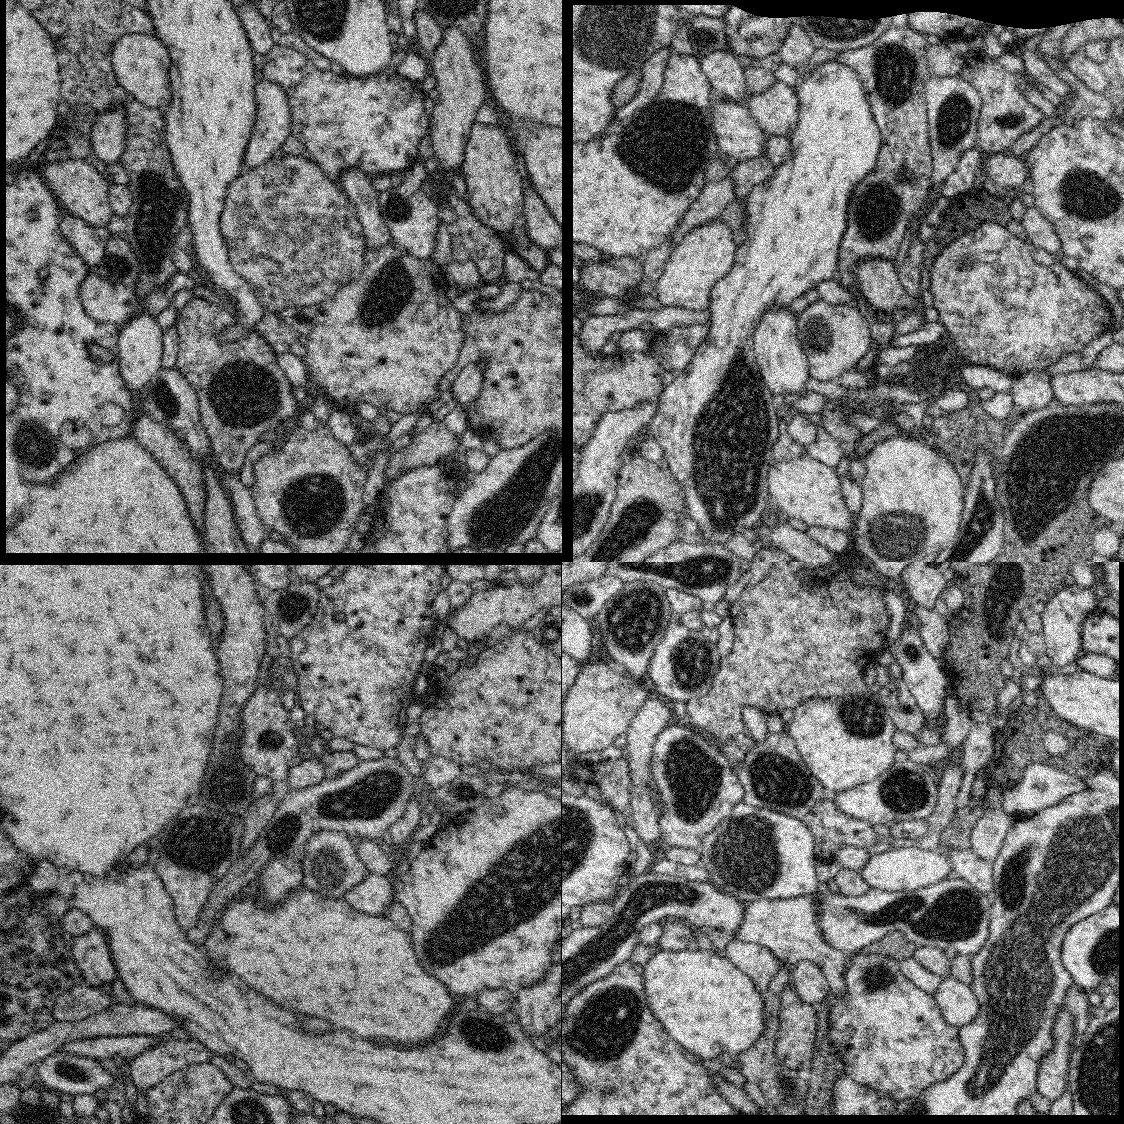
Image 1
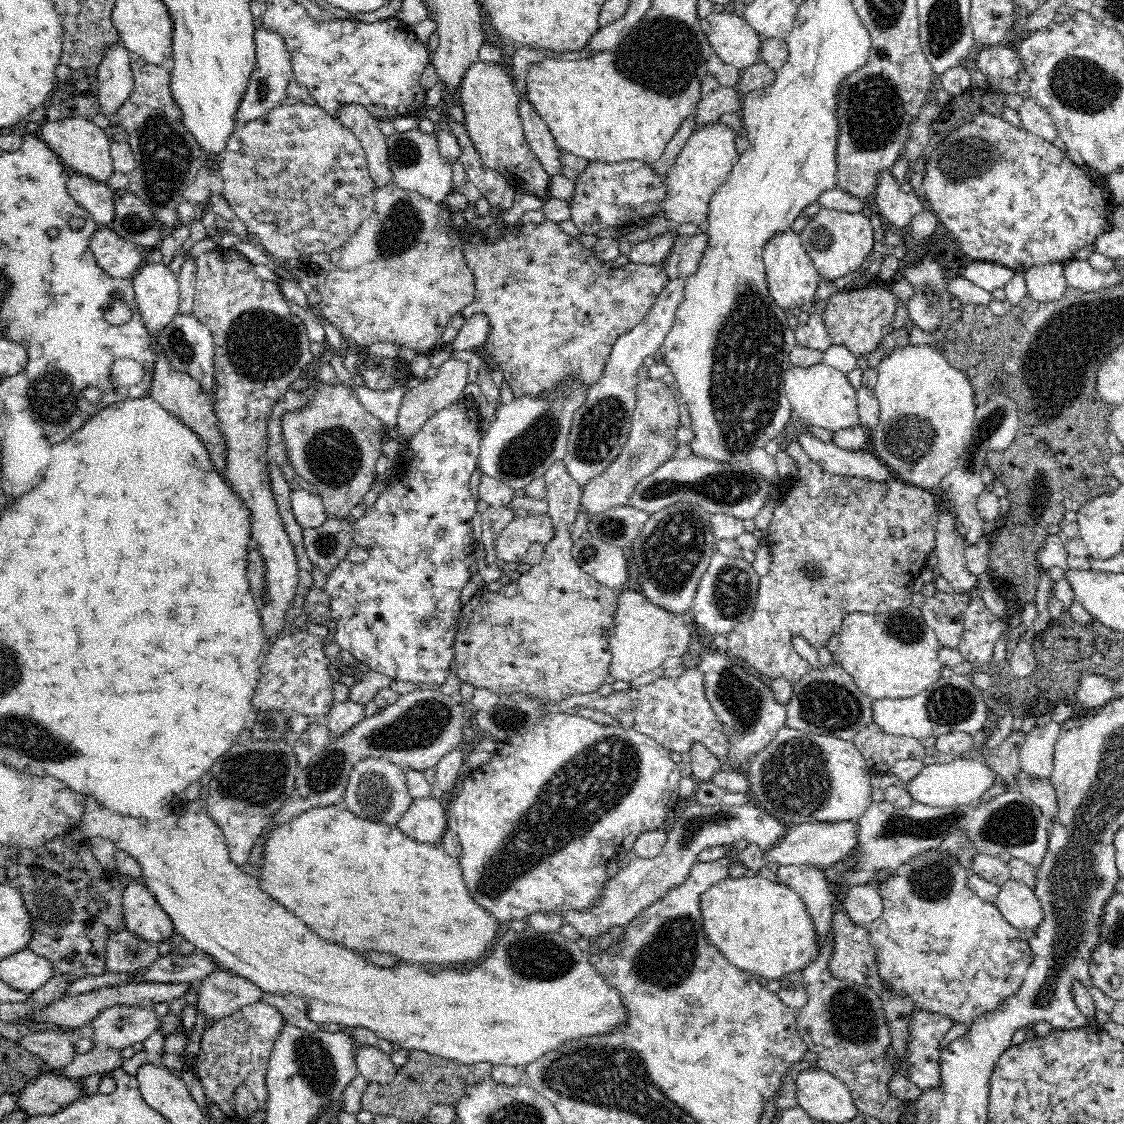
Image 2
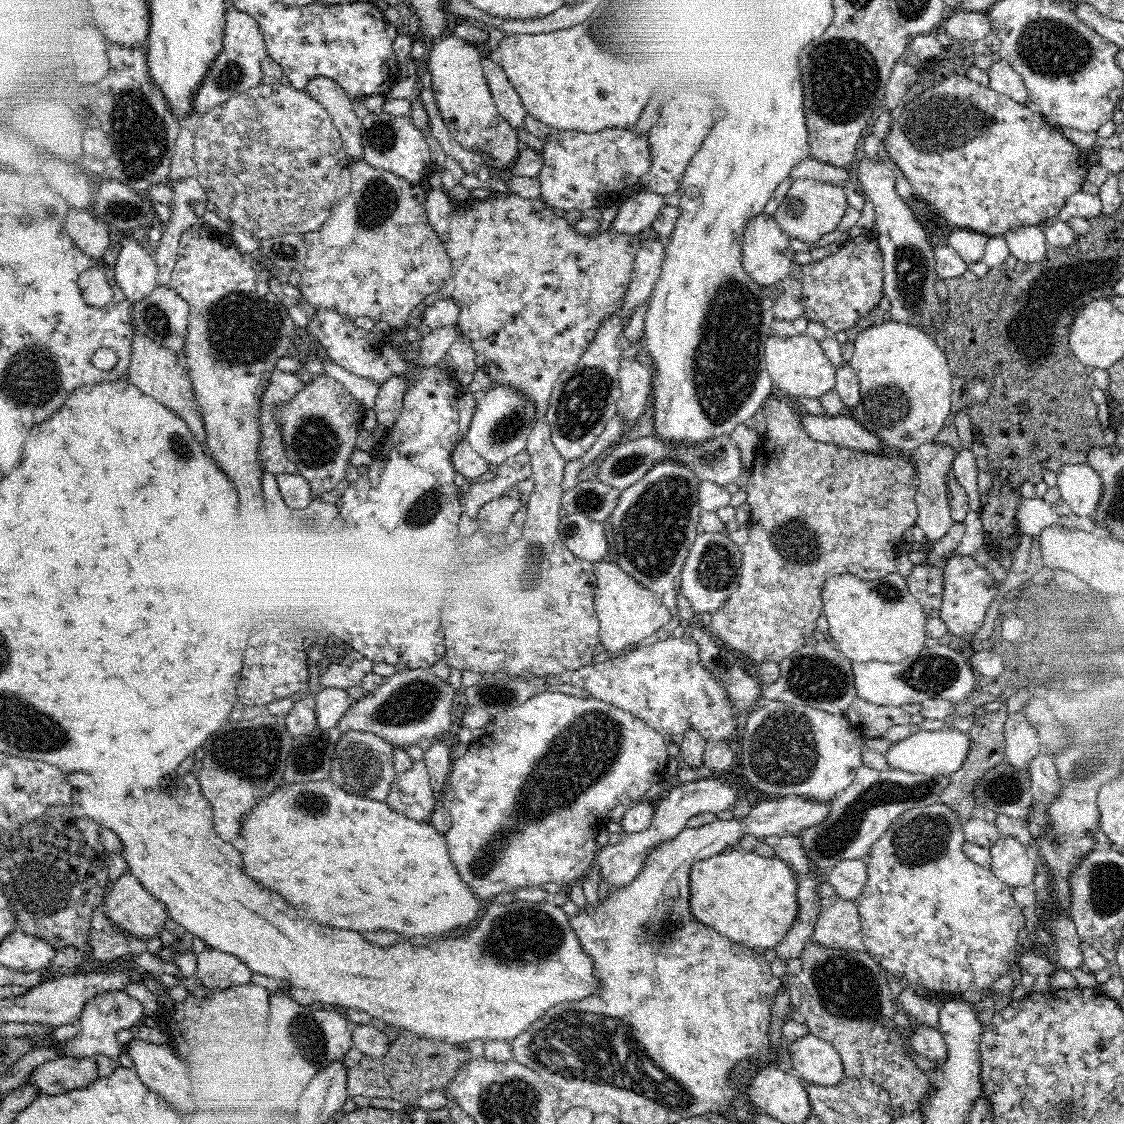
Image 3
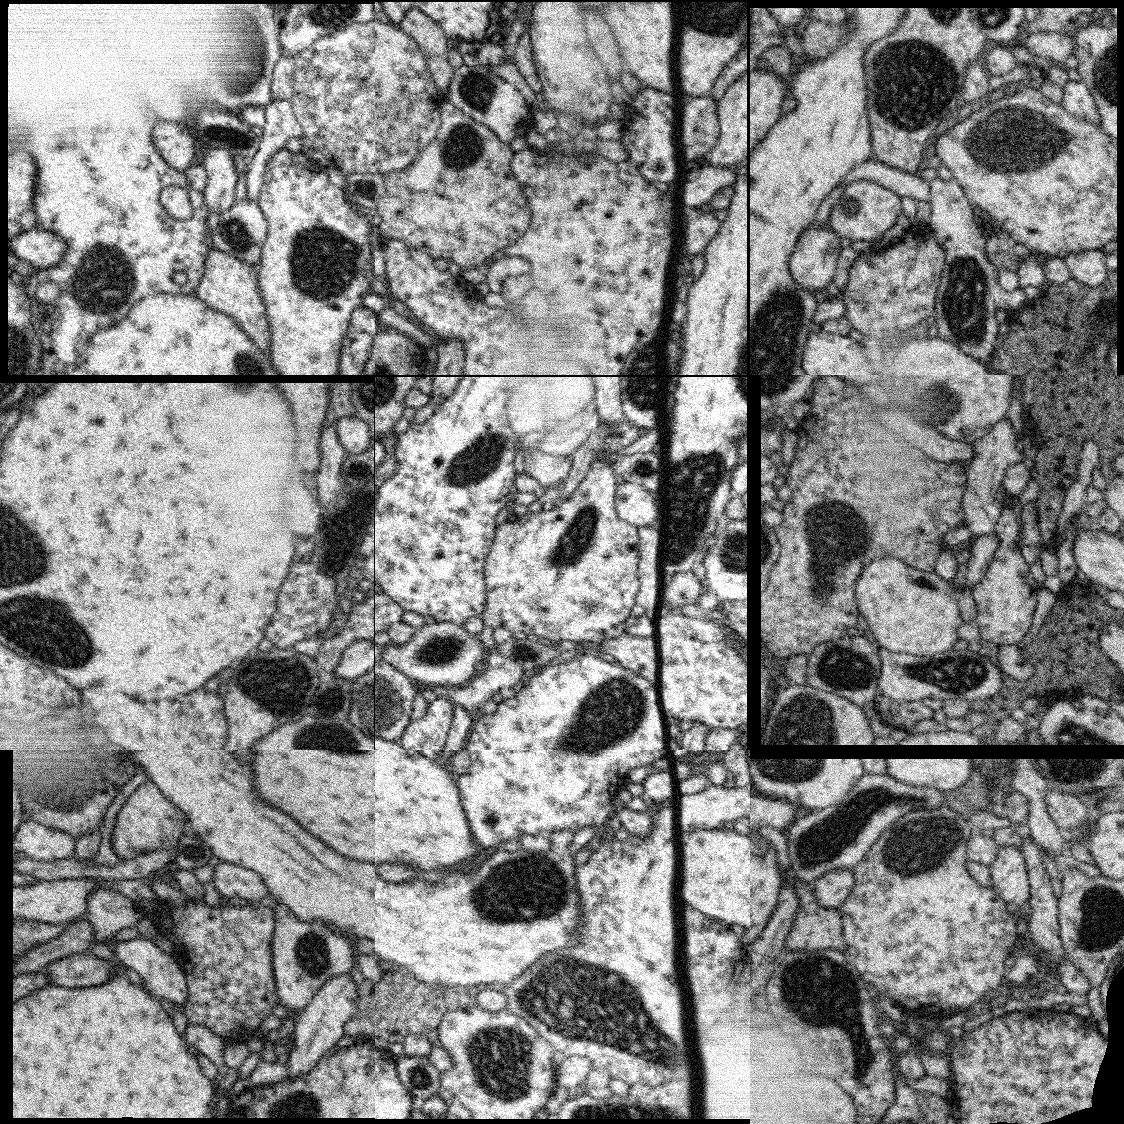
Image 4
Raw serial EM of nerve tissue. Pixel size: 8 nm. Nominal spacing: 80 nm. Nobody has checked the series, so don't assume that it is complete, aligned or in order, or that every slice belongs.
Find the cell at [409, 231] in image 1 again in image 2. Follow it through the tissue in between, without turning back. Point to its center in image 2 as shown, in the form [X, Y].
[418, 167]

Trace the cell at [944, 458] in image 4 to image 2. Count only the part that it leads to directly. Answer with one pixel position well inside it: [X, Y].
[836, 461]

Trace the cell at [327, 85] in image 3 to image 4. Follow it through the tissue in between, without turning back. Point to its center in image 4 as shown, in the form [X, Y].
[433, 41]

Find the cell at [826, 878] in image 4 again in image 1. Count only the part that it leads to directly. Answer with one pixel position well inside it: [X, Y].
[808, 982]

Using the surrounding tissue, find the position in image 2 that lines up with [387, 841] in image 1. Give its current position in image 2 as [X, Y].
[440, 775]

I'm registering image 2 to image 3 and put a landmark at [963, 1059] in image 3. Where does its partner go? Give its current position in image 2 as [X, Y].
[961, 1091]

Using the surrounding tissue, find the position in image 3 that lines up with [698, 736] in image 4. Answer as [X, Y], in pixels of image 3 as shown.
[690, 754]

